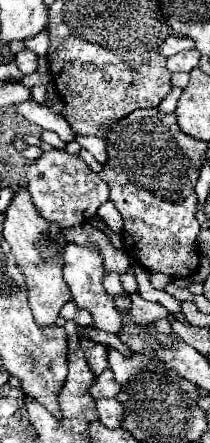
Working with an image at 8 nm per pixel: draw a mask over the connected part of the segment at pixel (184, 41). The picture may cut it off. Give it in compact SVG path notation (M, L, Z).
M170 35L164 45L160 47L160 53L166 55L166 57L172 57L184 49L192 49L194 47L194 41L188 39L188 37L176 37L176 35Z

